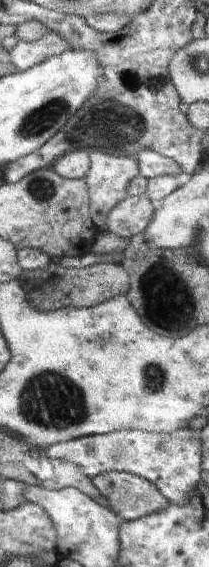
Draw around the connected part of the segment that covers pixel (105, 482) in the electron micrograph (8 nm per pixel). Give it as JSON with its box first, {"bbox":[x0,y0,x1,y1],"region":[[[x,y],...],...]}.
{"bbox":[94,472,170,522],"region":[[[107,472],[103,475],[98,475],[98,478],[94,478],[94,484],[101,493],[106,495],[110,505],[114,507],[112,510],[117,516],[125,522],[132,522],[142,517],[148,517],[148,515],[154,515],[154,513],[160,513],[164,511],[170,501],[168,497],[160,491],[156,483],[152,483],[150,479],[146,477],[140,477],[140,475],[134,475],[129,472]]]}

